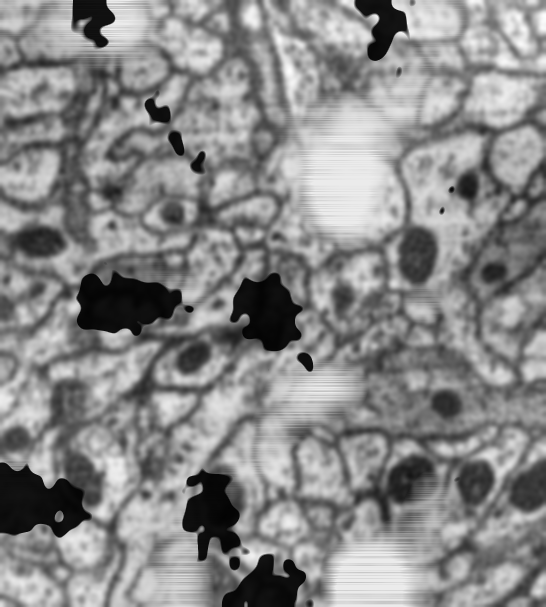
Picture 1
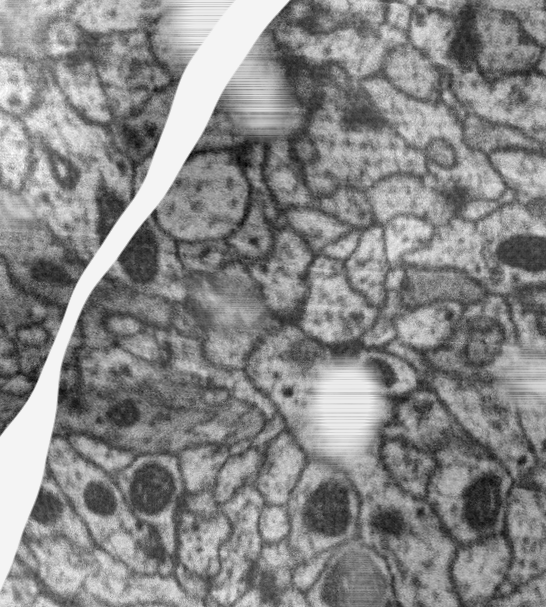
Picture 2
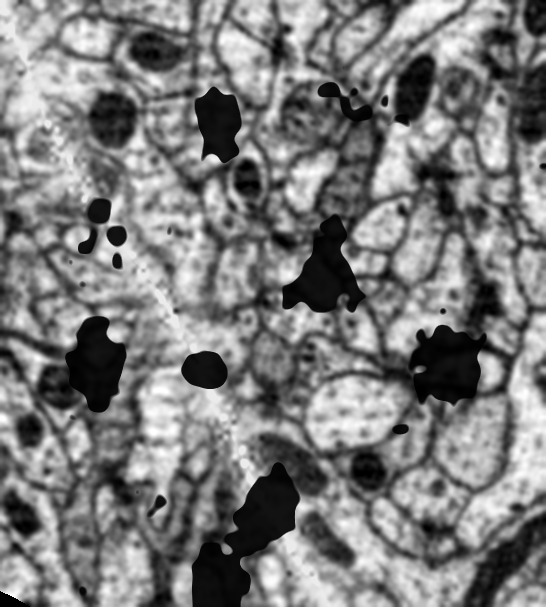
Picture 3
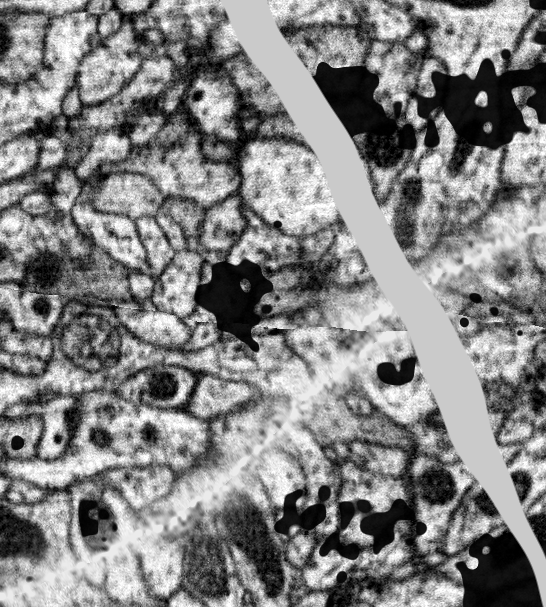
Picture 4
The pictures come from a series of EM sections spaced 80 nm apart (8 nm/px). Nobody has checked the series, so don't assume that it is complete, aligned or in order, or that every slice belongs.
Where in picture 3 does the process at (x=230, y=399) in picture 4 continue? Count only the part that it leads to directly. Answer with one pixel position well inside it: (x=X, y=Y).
(x=222, y=223)

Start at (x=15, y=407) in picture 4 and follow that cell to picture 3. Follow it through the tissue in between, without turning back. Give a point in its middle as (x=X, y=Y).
(x=251, y=67)

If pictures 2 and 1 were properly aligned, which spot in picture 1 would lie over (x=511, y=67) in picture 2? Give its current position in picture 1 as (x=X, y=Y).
(x=49, y=59)

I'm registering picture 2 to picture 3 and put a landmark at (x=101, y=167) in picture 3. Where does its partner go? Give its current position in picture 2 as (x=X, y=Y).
(x=342, y=511)

